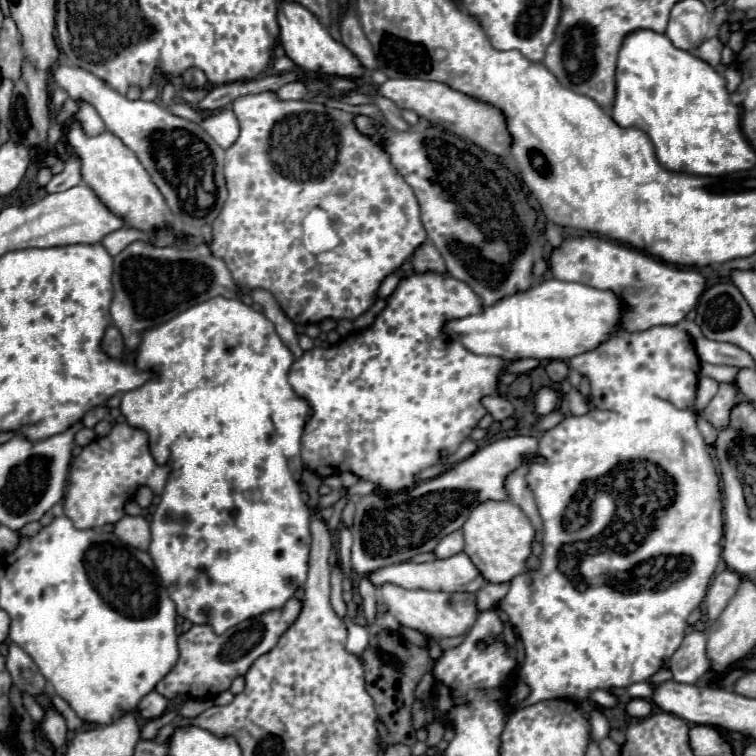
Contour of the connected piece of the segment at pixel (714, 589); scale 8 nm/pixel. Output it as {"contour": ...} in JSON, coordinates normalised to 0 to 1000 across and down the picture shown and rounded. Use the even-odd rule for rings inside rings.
{"contour":[[[971,753],[952,755],[944,769],[939,771],[937,787],[934,787],[934,803],[937,803],[937,827],[955,811],[955,806],[963,800],[966,790],[974,784],[979,771],[979,761]]]}

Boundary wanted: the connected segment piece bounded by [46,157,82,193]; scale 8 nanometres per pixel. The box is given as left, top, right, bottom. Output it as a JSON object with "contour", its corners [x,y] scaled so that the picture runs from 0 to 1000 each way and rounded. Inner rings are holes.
{"contour":[[[90,208],[85,226],[71,231],[69,239],[61,245],[61,255],[87,253],[98,245],[106,245],[106,239],[108,239],[108,234],[106,234],[106,224],[103,224],[103,213],[98,213],[98,208]]]}

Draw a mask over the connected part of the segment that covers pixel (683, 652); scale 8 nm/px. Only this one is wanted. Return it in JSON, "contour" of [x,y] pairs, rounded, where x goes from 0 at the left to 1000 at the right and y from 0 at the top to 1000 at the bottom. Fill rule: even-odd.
{"contour":[[[934,832],[913,835],[905,843],[905,853],[889,866],[886,888],[892,901],[923,903],[939,888],[939,872],[934,866]]]}

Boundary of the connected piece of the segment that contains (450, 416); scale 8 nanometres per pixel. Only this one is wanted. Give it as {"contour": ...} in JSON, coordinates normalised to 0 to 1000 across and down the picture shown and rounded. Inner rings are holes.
{"contour":[[[545,361],[540,369],[532,369],[526,382],[513,393],[511,409],[497,419],[492,433],[463,440],[450,451],[452,456],[439,456],[434,462],[415,459],[389,478],[389,488],[384,488],[384,509],[397,525],[410,530],[413,544],[399,578],[402,618],[423,631],[466,623],[476,634],[497,636],[505,647],[521,649],[548,642],[548,628],[577,615],[582,597],[601,599],[643,546],[635,528],[656,517],[667,478],[659,478],[659,472],[616,467],[611,456],[601,456],[587,472],[571,472],[569,459],[585,456],[585,425],[593,425],[595,419],[616,419],[616,414],[632,414],[632,409],[638,409],[632,390],[619,377],[611,377],[611,372],[601,372],[593,361]]]}

